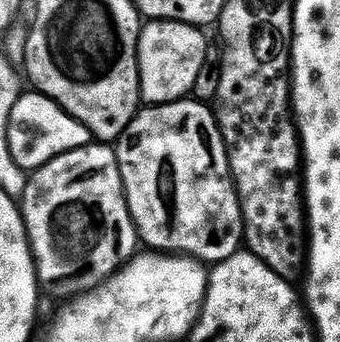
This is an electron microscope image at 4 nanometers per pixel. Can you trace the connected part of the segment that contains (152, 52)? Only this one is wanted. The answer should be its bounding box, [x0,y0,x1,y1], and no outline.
[139,19,207,104]

